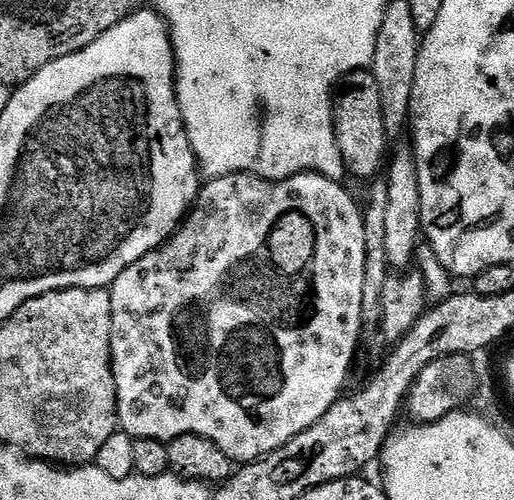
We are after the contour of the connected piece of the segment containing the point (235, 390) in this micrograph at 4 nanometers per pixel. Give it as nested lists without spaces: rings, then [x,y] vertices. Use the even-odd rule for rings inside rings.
[[[231,173],[225,177],[211,178],[201,188],[196,204],[192,206],[180,228],[164,244],[147,253],[142,259],[138,259],[138,263],[126,267],[126,271],[122,271],[122,275],[118,275],[118,279],[110,286],[112,295],[110,299],[112,308],[110,355],[112,356],[114,387],[116,388],[116,413],[120,417],[119,428],[123,432],[129,433],[134,439],[158,439],[165,443],[178,439],[182,435],[202,435],[202,439],[210,439],[210,443],[222,447],[222,451],[232,462],[247,463],[257,461],[259,457],[264,457],[278,447],[282,447],[290,439],[294,439],[294,435],[298,435],[302,431],[306,431],[306,427],[318,423],[318,419],[322,419],[322,415],[326,415],[326,411],[330,411],[330,407],[336,405],[345,392],[344,384],[348,381],[348,372],[352,369],[352,360],[355,359],[356,348],[360,345],[360,332],[366,329],[362,311],[362,279],[366,279],[366,227],[361,206],[356,206],[355,199],[343,189],[344,187],[341,182],[331,181],[329,177],[323,177],[320,173],[295,173],[294,176],[287,177],[285,181],[267,181],[261,177],[255,177],[253,173]]]

